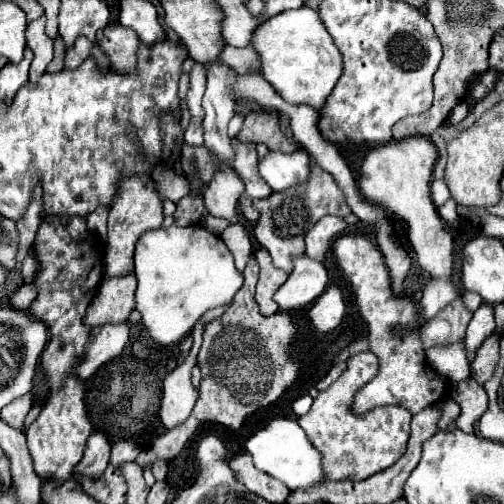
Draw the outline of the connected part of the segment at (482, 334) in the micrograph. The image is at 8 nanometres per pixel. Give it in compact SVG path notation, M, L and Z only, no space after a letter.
M482 304L476 312L474 318L468 324L466 330L466 352L468 352L468 362L474 360L476 350L480 348L480 344L494 332L496 324L494 324L494 310L488 304Z

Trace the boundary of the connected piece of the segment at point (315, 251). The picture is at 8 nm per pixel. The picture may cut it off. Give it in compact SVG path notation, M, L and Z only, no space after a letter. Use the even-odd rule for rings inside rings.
M324 216L308 234L306 234L306 256L322 262L330 244L342 234L346 222L338 216Z

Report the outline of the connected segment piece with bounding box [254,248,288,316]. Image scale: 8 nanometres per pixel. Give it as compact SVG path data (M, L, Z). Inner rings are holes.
M264 248L256 250L254 258L260 264L260 278L256 284L256 302L260 306L260 314L272 316L278 312L278 304L272 300L272 296L286 282L288 274L272 264L268 250L264 250Z

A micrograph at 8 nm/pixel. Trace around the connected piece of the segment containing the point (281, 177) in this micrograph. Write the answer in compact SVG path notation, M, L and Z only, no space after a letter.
M270 150L260 160L260 176L274 192L296 186L298 182L306 182L308 172L306 150L296 150L292 154Z

